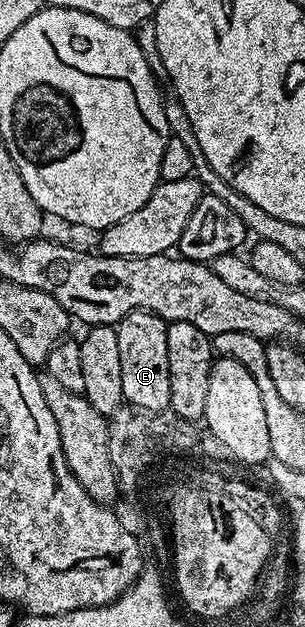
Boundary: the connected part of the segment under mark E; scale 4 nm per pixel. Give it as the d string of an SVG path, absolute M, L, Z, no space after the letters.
M136 309L128 313L114 328L118 335L118 352L122 355L122 395L125 402L147 412L160 413L170 403L170 363L166 351L169 322L158 315Z

